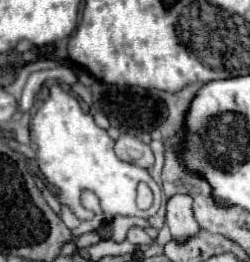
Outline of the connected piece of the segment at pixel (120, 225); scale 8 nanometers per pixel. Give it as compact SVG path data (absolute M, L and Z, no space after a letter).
M117 216L117 218L111 222L111 230L113 230L111 238L113 238L115 242L123 242L125 236L127 236L127 230L129 230L131 226L147 228L149 222L143 220L143 218L125 218L125 216Z

